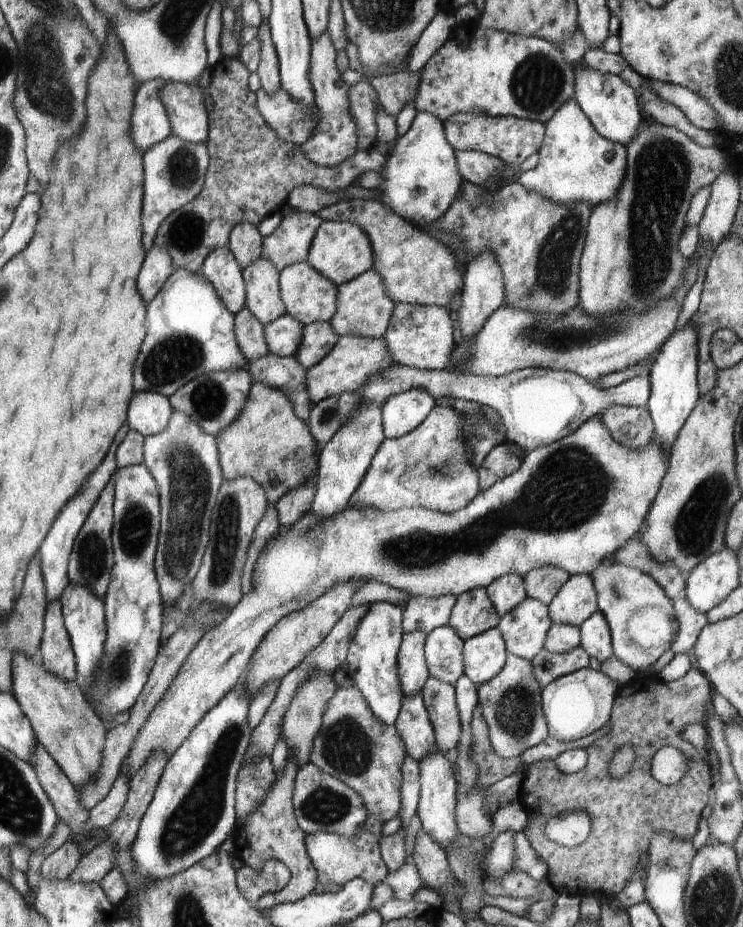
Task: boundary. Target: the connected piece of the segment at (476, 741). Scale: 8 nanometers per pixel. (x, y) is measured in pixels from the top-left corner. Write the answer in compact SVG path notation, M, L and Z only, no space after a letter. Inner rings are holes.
M477 705L471 720L473 728L473 759L479 768L479 785L489 787L491 784L514 774L520 757L505 759L494 752L489 741L489 730L482 714L482 707Z

